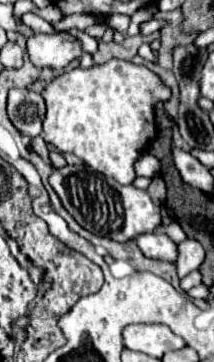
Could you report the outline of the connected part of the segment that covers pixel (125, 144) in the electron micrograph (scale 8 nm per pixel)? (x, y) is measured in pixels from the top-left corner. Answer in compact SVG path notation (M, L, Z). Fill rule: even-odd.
M110 59L104 65L92 69L72 69L54 77L42 91L46 101L46 119L44 119L44 141L54 145L62 153L74 153L94 171L116 179L122 185L130 185L136 177L134 161L148 149L148 143L156 137L154 123L154 103L168 99L168 87L142 65L132 65L128 61Z

